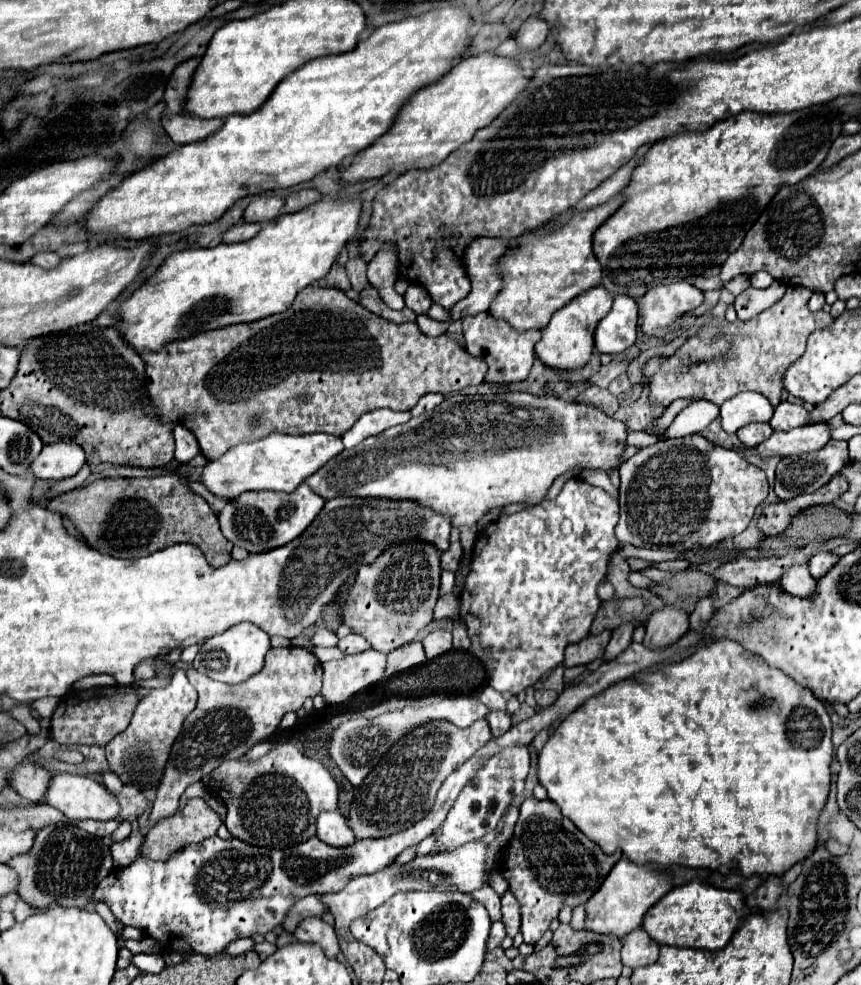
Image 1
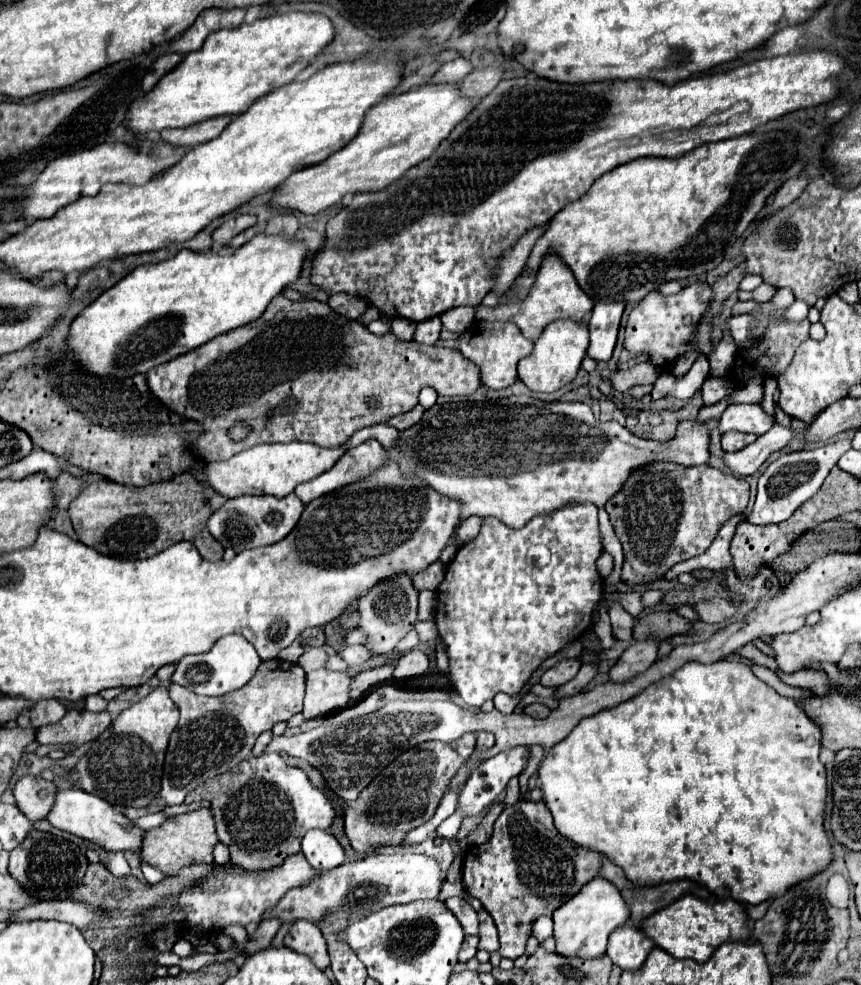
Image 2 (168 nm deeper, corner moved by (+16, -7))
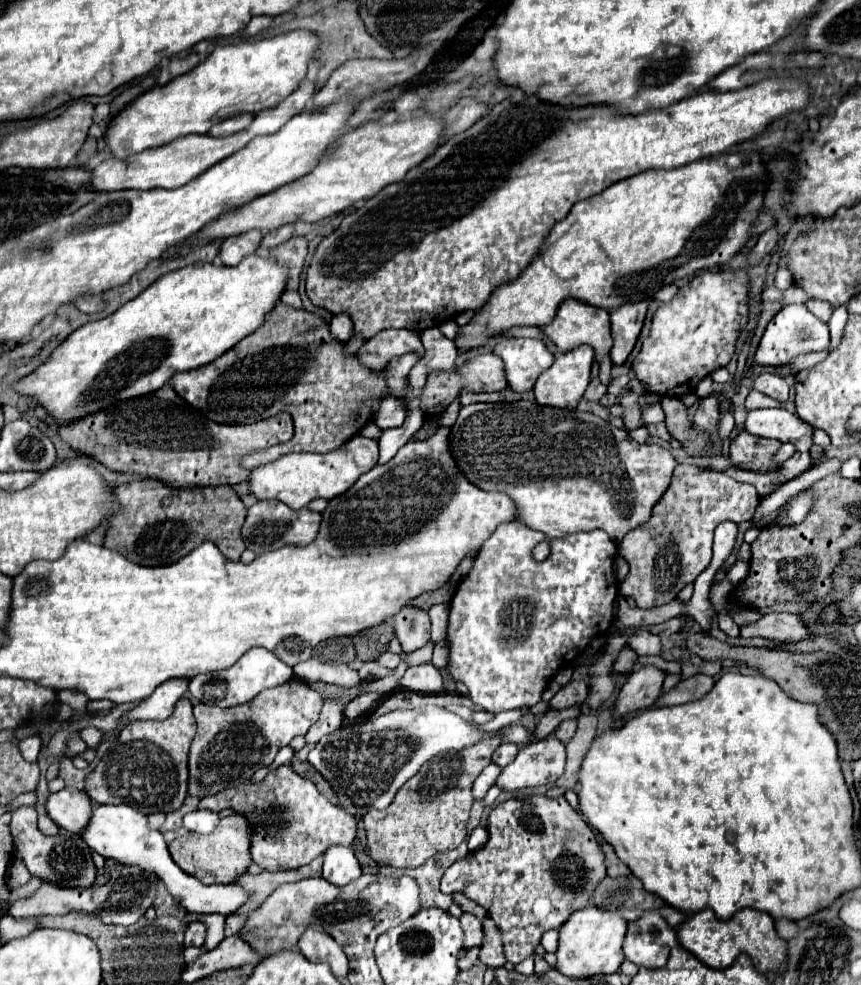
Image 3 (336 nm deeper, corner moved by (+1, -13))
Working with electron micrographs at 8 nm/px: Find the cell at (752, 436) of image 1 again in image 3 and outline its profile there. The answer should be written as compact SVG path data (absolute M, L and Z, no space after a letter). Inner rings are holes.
M743 430L731 442L729 456L731 456L735 468L767 474L767 472L777 470L777 466L773 464L773 456L777 454L779 448L781 448L779 440L757 438L757 436L749 434L747 430Z

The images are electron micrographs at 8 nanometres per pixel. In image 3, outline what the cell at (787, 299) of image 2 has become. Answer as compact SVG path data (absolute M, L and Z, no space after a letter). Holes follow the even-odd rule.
M811 299L811 302L807 302L807 308L817 317L831 317L834 310L829 302L815 299Z

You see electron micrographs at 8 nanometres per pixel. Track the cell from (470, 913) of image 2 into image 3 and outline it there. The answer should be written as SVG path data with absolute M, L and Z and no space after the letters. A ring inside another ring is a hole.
M463 914L461 916L461 928L465 932L463 948L473 948L473 946L479 946L479 942L483 942L483 926L475 916Z

